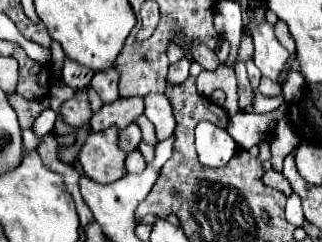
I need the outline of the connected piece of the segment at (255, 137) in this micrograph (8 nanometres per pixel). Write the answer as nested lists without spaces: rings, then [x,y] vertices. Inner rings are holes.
[[[283,103],[277,111],[271,111],[267,115],[239,111],[237,115],[233,115],[229,119],[227,131],[243,151],[249,151],[253,145],[257,145],[261,141],[263,133],[269,131],[271,121],[279,121],[285,115],[287,115],[287,103]]]

